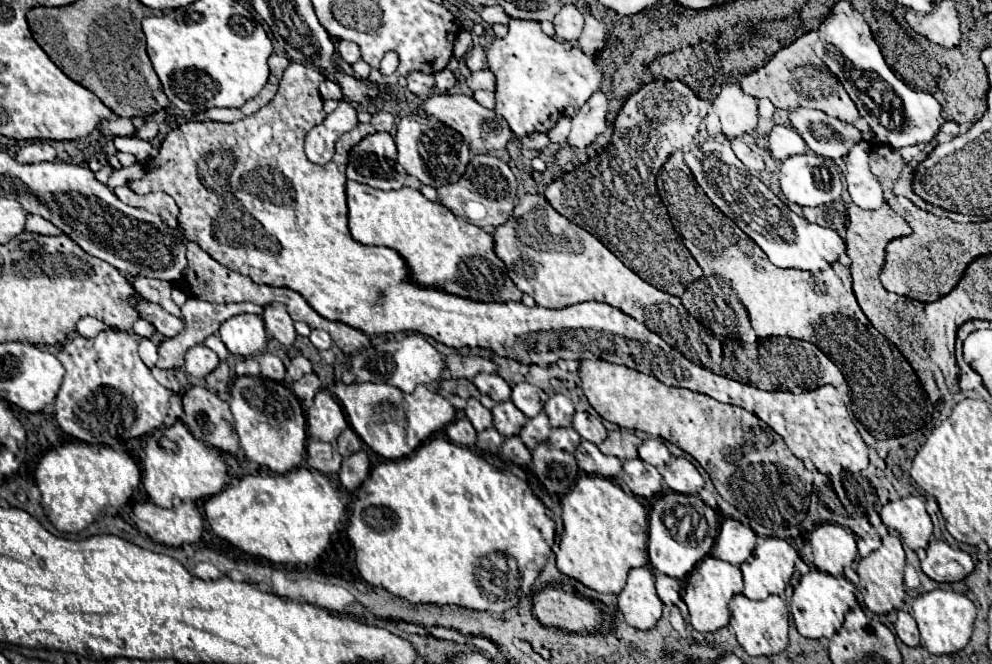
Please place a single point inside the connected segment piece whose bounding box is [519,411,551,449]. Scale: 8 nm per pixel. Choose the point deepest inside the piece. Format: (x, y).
(537, 430)

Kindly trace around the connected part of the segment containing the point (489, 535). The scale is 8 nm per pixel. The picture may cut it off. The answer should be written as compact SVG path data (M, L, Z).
M431 439L429 443L423 443L421 447L417 447L413 451L413 455L397 459L397 461L385 461L379 463L369 479L359 487L357 491L357 499L353 505L353 513L351 513L351 521L347 527L347 535L353 541L355 547L355 563L357 569L361 573L361 577L373 585L373 587L383 587L393 595L399 595L403 599L407 599L409 603L417 605L417 603L433 603L433 605L459 605L459 607L467 607L467 609L475 609L475 611L493 611L493 613L505 613L507 609L515 607L519 603L521 597L525 597L535 579L539 577L541 569L545 567L549 555L551 555L551 547L547 545L547 541L543 539L537 523L535 523L535 515L547 515L547 509L543 507L543 503L533 495L533 491L529 489L527 481L515 477L511 471L503 471L497 469L493 465L489 465L481 455L473 453L471 449L463 447L463 445L455 445L447 439Z

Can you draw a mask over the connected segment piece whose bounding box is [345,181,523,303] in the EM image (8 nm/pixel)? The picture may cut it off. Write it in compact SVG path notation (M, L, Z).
M347 181L349 233L361 245L383 245L397 251L409 267L409 279L425 289L441 289L481 303L521 301L521 291L509 279L503 261L493 253L493 237L483 229L443 211L439 203L425 199L419 189L373 189Z

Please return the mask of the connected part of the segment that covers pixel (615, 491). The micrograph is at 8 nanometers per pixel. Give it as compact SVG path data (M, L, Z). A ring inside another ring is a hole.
M583 475L561 499L565 533L559 543L557 569L599 593L619 593L627 573L647 563L647 515L643 505L617 483L599 475Z

